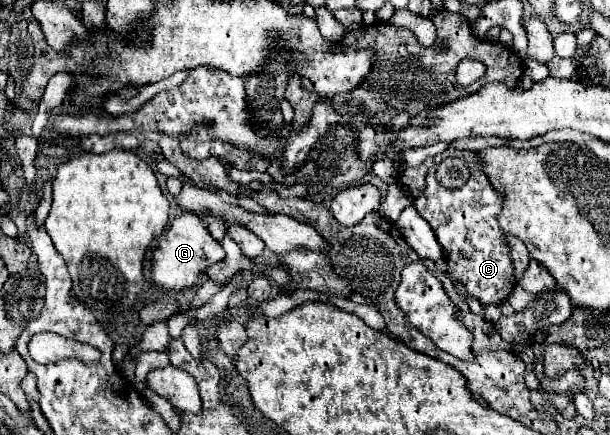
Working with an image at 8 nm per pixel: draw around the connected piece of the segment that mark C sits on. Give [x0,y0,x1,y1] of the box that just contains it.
[413,149,517,304]

